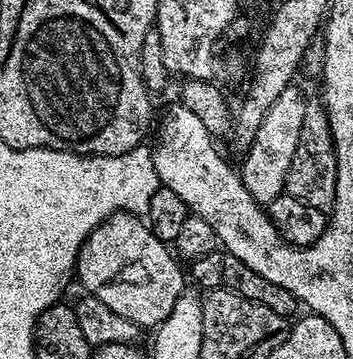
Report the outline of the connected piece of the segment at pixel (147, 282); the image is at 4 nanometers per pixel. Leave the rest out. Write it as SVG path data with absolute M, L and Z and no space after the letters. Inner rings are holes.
M121 211L112 214L111 217L107 217L106 220L84 240L84 246L80 248L80 254L76 257L74 273L77 278L80 276L80 281L84 284L83 292L87 294L87 296L102 299L102 303L106 303L106 307L110 307L110 311L118 311L118 315L130 319L138 327L144 327L144 325L155 327L162 324L163 321L168 318L170 311L174 311L174 307L178 303L181 293L185 292L186 285L184 285L184 277L186 281L186 273L185 270L184 273L180 270L179 264L181 265L181 262L174 256L173 250L169 248L165 242L158 240L157 237L152 234L151 228L149 228L137 214Z

